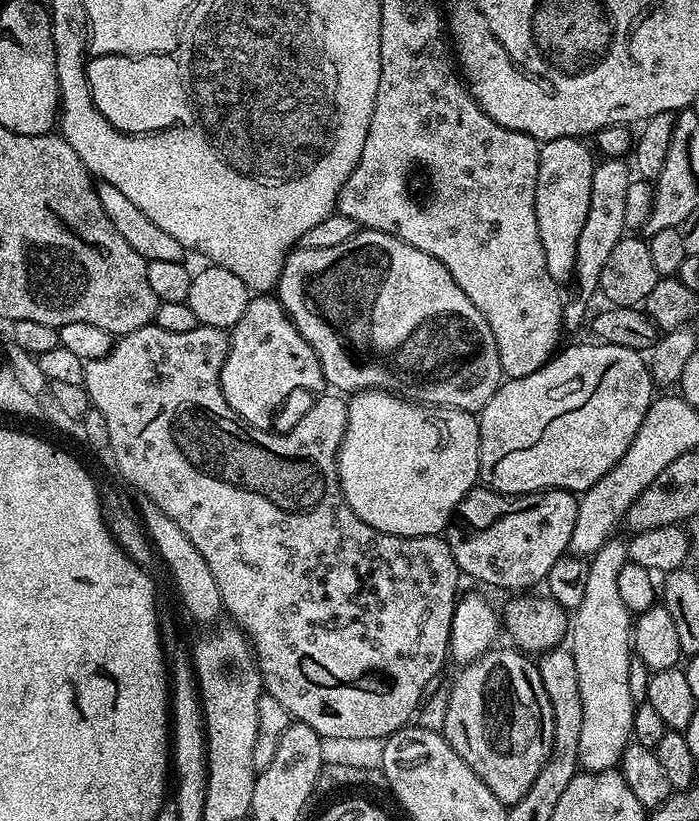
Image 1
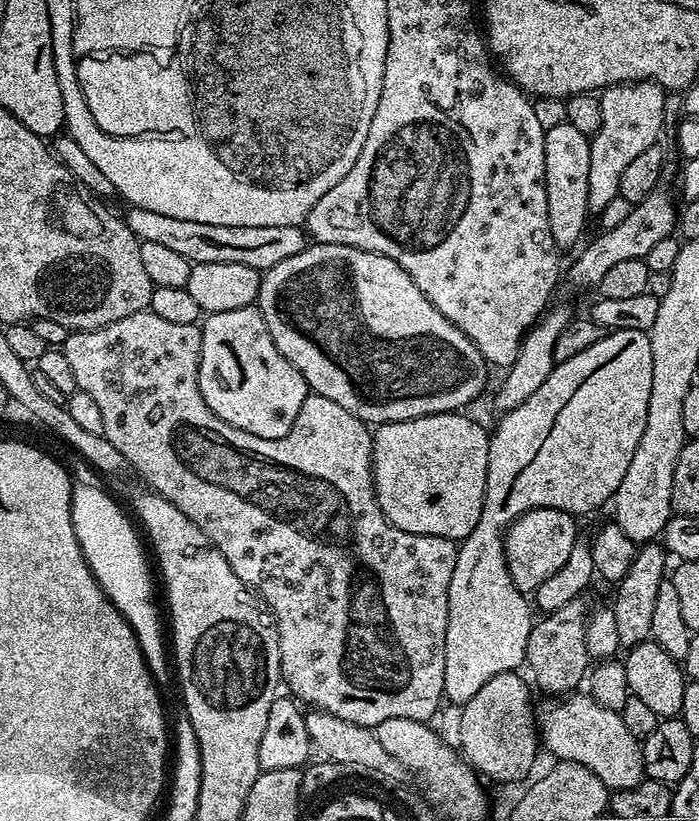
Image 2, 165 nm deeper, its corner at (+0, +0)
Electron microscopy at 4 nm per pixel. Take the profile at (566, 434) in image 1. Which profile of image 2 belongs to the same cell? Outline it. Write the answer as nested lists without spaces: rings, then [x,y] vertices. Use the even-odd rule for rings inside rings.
[[[618,330],[608,332],[594,346],[589,346],[587,350],[582,350],[582,354],[574,354],[566,362],[557,364],[552,369],[550,378],[526,398],[520,406],[514,410],[503,413],[499,417],[500,421],[490,432],[488,441],[488,469],[486,470],[486,490],[484,491],[484,505],[482,514],[478,518],[478,526],[470,530],[470,534],[465,540],[459,541],[456,549],[456,561],[454,562],[454,575],[450,578],[450,598],[448,599],[448,621],[446,622],[446,666],[444,667],[444,700],[447,703],[463,706],[490,682],[490,678],[498,678],[498,674],[517,671],[525,663],[526,642],[530,638],[530,630],[534,623],[533,605],[525,593],[520,592],[514,586],[510,578],[510,570],[506,566],[504,557],[504,534],[509,526],[515,522],[522,514],[526,514],[535,508],[553,508],[569,512],[572,516],[583,518],[587,512],[596,512],[604,503],[611,501],[615,497],[618,486],[622,486],[622,478],[626,470],[630,467],[630,461],[634,459],[634,450],[638,450],[638,441],[642,439],[642,430],[646,430],[646,410],[650,406],[650,382],[652,381],[652,359],[650,358],[650,338],[647,332],[638,330]]]

